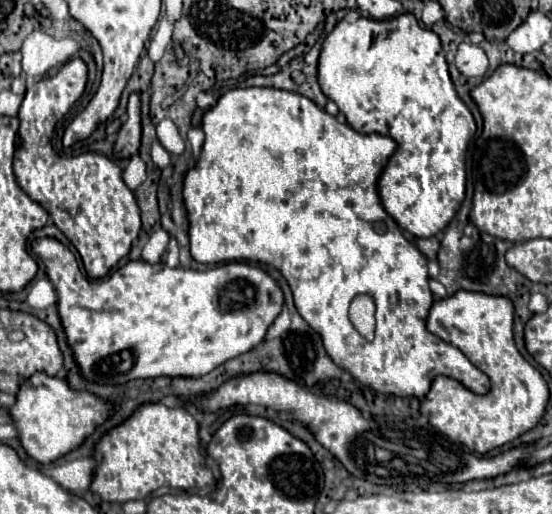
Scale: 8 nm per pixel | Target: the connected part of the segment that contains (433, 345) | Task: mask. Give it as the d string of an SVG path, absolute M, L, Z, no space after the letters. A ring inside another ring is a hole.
M248 87L248 89L228 91L204 115L202 129L206 133L202 155L200 155L196 167L190 169L184 179L184 203L188 209L188 219L190 219L190 251L198 263L214 265L214 263L244 259L244 261L258 261L258 263L276 267L286 277L286 281L294 293L294 303L296 303L298 313L304 317L304 321L308 325L314 325L314 329L318 329L318 333L322 333L322 341L326 345L326 351L330 353L330 359L336 365L340 365L342 369L348 369L360 383L364 383L380 393L398 395L398 397L424 397L430 389L432 379L438 375L452 377L452 379L460 381L466 389L470 389L472 393L478 393L478 395L484 395L490 391L490 379L478 367L474 367L474 365L470 367L470 361L466 359L466 355L460 349L442 341L440 337L432 335L426 329L426 317L434 303L434 295L428 287L428 279L430 279L428 267L426 267L428 261L418 251L418 247L412 245L402 235L398 223L382 207L380 193L378 193L378 179L382 175L382 169L386 167L390 155L396 151L396 141L392 137L378 135L378 133L370 133L370 135L358 133L348 123L340 123L336 117L328 115L308 97L302 97L302 95L290 93L290 91L282 91L282 89L272 89L272 87ZM362 293L370 293L374 299L378 299L378 329L376 329L376 337L372 341L366 341L348 319L350 301Z

